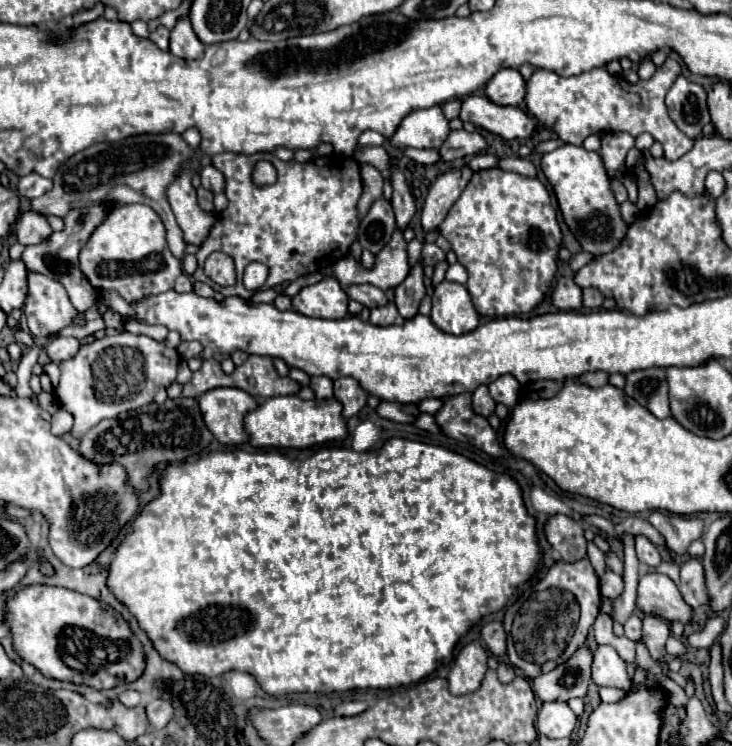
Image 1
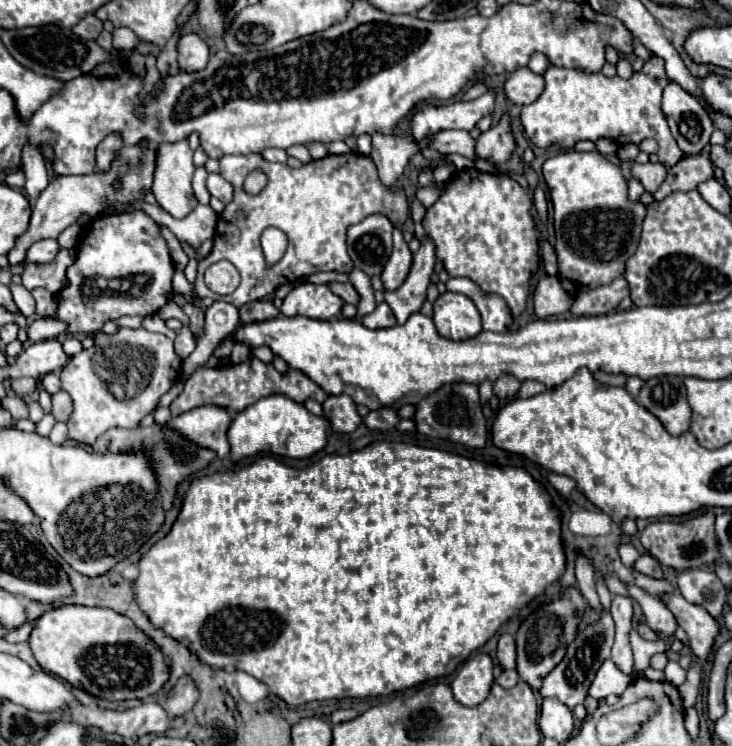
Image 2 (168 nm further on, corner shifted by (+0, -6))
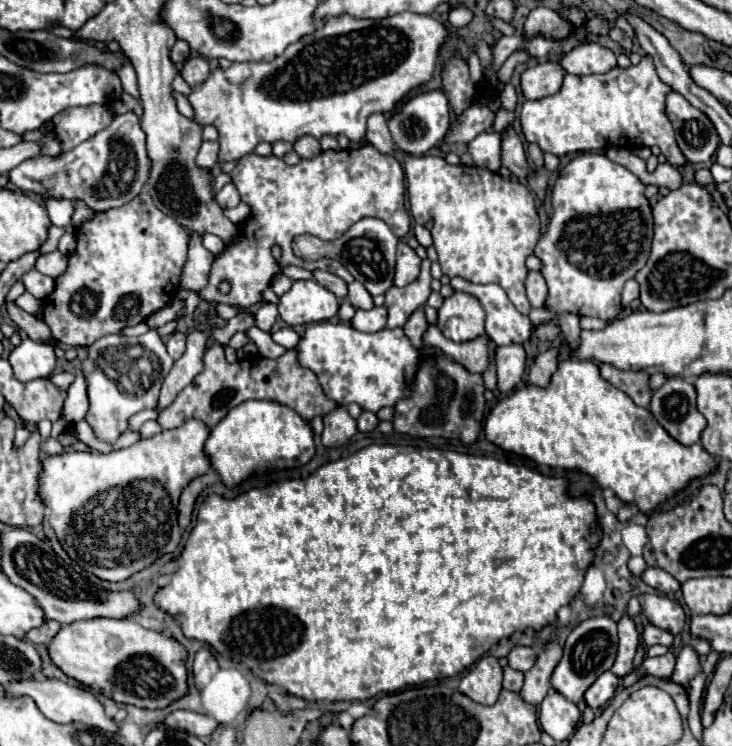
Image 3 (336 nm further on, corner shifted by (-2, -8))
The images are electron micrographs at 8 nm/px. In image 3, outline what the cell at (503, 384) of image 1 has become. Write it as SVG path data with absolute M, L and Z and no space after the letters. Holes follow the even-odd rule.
M520 344L510 346L498 346L496 350L496 372L498 372L498 390L500 392L512 392L522 376L524 376L524 364L526 354Z

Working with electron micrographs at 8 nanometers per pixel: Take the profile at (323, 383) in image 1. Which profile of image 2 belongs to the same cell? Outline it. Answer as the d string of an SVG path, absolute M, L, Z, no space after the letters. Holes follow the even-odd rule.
M250 356L242 364L232 364L232 366L220 366L220 368L198 368L186 382L182 394L170 404L170 414L180 416L182 412L188 412L198 406L220 406L226 408L228 412L236 414L248 406L252 406L256 400L272 394L282 394L288 396L290 400L304 404L308 398L314 398L316 402L324 402L328 398L318 384L314 384L306 374L288 368L284 374L280 374L272 364L264 364L258 358Z

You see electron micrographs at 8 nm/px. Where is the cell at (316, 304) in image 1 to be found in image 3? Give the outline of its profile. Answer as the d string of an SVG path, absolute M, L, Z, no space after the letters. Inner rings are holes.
M296 280L290 292L280 298L278 312L286 324L298 326L330 320L336 316L338 306L338 298L316 280Z

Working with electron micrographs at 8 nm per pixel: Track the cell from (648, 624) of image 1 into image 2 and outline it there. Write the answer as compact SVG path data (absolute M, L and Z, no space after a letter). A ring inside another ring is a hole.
M628 584L628 592L642 606L642 612L646 616L646 624L650 628L654 628L654 632L658 632L658 636L666 638L676 632L676 628L678 628L676 618L662 598L652 596L652 594L644 592L642 588L630 588L630 584Z

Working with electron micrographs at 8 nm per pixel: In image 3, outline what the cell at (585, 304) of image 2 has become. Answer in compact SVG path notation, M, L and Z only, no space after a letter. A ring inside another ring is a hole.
M628 280L624 284L624 290L622 290L622 308L626 308L634 298L638 298L638 282Z

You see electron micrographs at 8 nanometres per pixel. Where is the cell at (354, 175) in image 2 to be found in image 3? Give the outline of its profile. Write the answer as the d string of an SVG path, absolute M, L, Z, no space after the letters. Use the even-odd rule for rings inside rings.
M370 144L358 150L326 150L316 158L300 160L296 166L288 166L276 156L264 158L252 152L238 160L230 178L238 188L242 202L250 206L252 216L248 216L242 228L238 228L236 240L214 258L208 284L200 290L200 298L206 302L224 302L240 310L252 308L262 302L262 292L270 288L272 278L280 274L284 266L328 270L348 284L354 280L352 274L338 264L338 260L320 258L306 264L302 258L296 258L292 252L292 238L298 234L314 234L322 240L336 240L354 222L366 216L384 220L398 238L404 238L410 228L410 216L404 206L404 170L394 156L384 156ZM272 244L280 244L280 260L270 254ZM222 280L232 284L230 294L218 292L218 284Z

